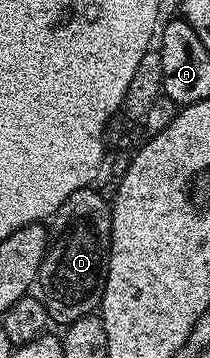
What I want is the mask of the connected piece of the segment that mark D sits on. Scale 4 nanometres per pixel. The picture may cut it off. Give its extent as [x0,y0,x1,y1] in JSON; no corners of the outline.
[36,187,112,327]

